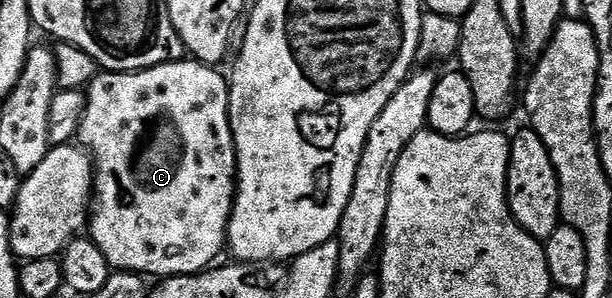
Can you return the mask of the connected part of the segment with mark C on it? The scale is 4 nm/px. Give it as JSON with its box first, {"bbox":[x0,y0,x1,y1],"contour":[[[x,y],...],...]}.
{"bbox":[78,61,236,277],"contour":[[[173,61],[171,63],[163,63],[157,67],[148,67],[144,71],[104,71],[97,74],[96,78],[88,84],[86,94],[88,96],[88,104],[84,110],[84,115],[80,118],[80,131],[78,134],[78,143],[83,150],[92,156],[94,164],[94,202],[90,207],[90,238],[93,243],[98,245],[98,249],[106,257],[109,267],[117,271],[134,271],[137,275],[145,277],[167,277],[170,275],[198,275],[201,271],[207,271],[217,262],[216,259],[220,255],[220,250],[225,250],[228,241],[228,222],[232,216],[232,203],[236,200],[236,142],[232,136],[232,126],[230,125],[230,117],[228,116],[228,79],[220,76],[215,66],[198,63],[195,61]]]}

